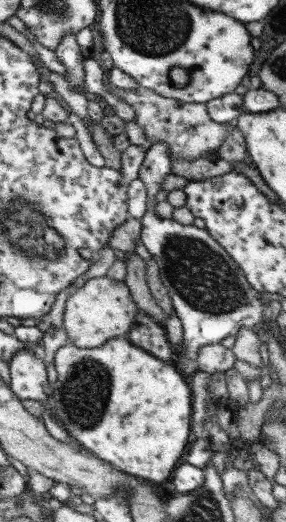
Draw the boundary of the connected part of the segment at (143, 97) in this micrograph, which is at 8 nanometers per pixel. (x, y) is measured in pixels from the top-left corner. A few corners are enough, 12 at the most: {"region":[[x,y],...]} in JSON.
{"region":[[139,87],[108,89],[170,159],[214,160],[234,123],[206,103]]}

